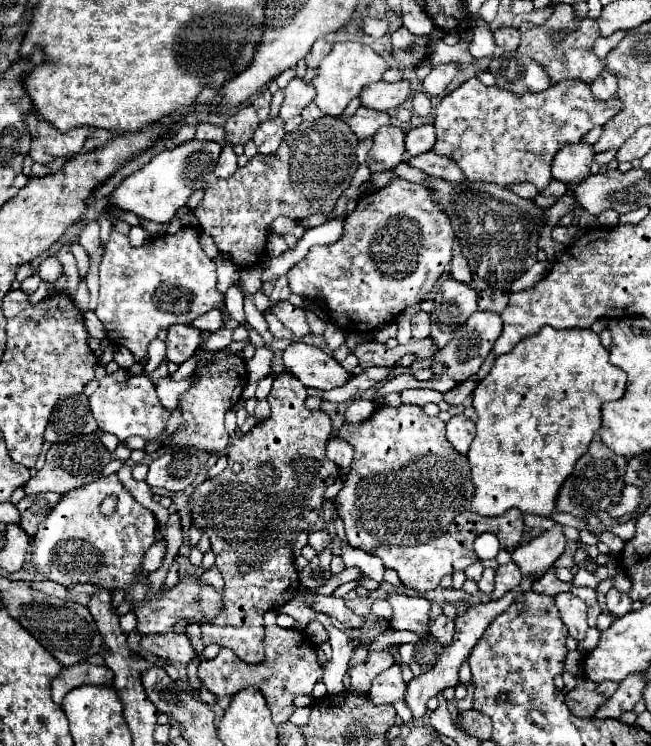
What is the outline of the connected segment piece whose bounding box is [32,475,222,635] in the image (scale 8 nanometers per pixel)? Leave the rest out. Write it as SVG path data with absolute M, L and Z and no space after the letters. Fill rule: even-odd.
M108 475L108 477L100 477L84 487L72 489L70 493L64 493L60 503L52 509L52 513L38 525L38 531L34 535L32 541L32 563L36 567L36 571L44 573L46 579L52 579L64 587L72 587L78 583L92 583L98 585L102 589L108 591L126 591L126 601L132 603L132 611L138 617L138 633L140 635L152 635L152 633L168 633L172 629L172 625L178 619L192 619L192 621L212 621L212 617L216 613L220 613L222 609L222 593L218 589L214 589L208 583L202 583L200 577L180 577L178 583L170 589L164 591L158 589L156 593L150 591L150 583L148 583L148 575L142 575L142 559L144 553L150 549L150 545L154 545L156 541L156 529L158 529L158 521L154 517L154 513L146 507L142 507L130 493L128 489L118 481L116 475ZM106 495L118 495L118 505L116 505L116 513L112 517L102 517L98 507L102 503L102 499Z

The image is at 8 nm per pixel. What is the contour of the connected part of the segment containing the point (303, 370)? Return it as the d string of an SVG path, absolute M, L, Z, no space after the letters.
M300 341L284 349L284 367L306 387L318 389L334 389L352 377L332 355Z

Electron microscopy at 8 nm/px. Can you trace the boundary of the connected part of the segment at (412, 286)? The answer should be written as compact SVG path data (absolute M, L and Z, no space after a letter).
M394 179L388 187L374 193L364 193L358 199L356 209L346 215L342 237L332 245L312 247L308 255L286 273L286 277L292 293L304 299L322 299L324 307L328 309L328 317L334 325L338 325L338 329L344 333L370 333L380 325L394 321L394 317L406 307L424 301L426 293L432 291L434 283L450 263L454 239L456 235L452 221L446 213L442 213L438 201L432 197L432 191L418 183Z

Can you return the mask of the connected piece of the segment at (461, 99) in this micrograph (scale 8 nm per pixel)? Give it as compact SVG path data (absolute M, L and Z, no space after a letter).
M468 79L452 93L442 97L440 105L436 107L436 145L432 147L434 153L440 157L450 157L462 169L468 181L482 181L482 183L496 183L496 185L510 185L510 183L534 183L538 191L544 191L550 181L550 163L558 149L564 145L580 143L582 135L592 127L604 125L610 117L618 113L622 103L618 97L610 97L608 101L594 101L590 85L582 81L560 81L540 93L524 93L514 95L500 87L486 87L480 79Z

